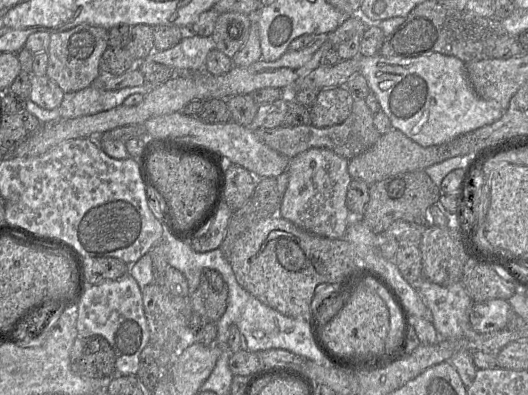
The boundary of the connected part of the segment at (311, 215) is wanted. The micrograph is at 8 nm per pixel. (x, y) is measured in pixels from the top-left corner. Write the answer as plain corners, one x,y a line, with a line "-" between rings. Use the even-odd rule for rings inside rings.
312,148
289,160
288,185
279,207
279,216
297,227
326,238
341,239
344,237
351,214
346,205
346,195
352,180
348,172
349,160
327,149

